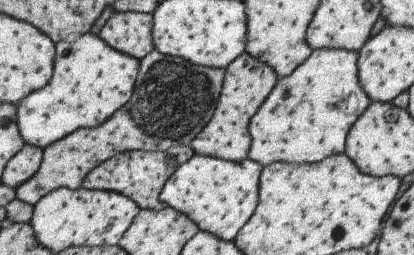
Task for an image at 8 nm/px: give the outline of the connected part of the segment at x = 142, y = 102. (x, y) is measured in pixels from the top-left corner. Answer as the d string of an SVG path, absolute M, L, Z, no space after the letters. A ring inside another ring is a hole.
M155 48L140 60L135 91L131 99L119 108L107 121L94 128L79 128L67 137L44 149L40 168L35 175L16 188L16 198L35 205L44 195L59 188L79 189L85 176L100 163L121 152L131 150L165 151L175 146L189 146L211 121L217 109L226 71L221 68L195 65L181 56L168 56Z

